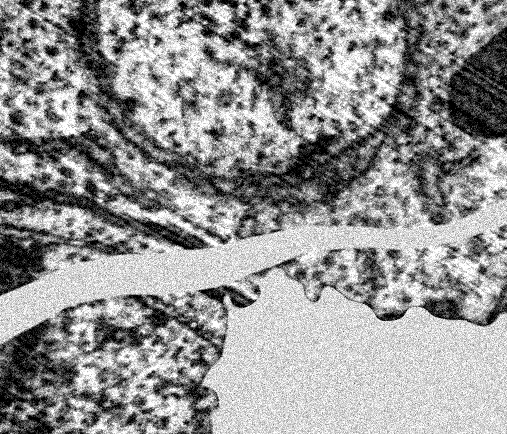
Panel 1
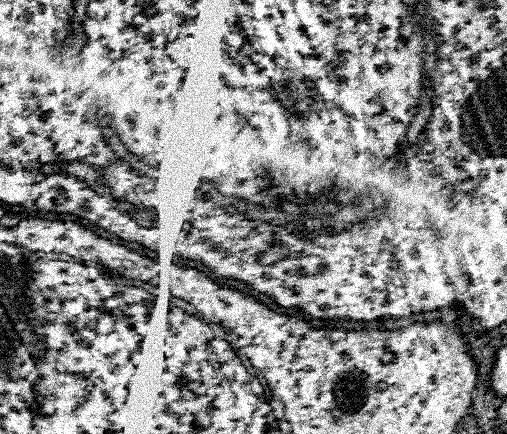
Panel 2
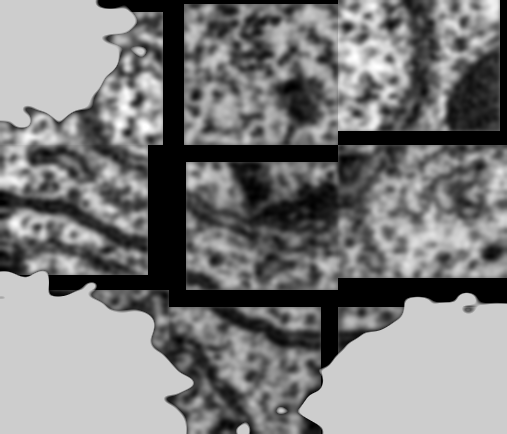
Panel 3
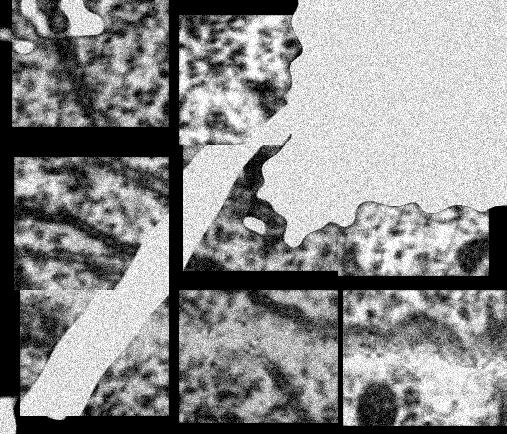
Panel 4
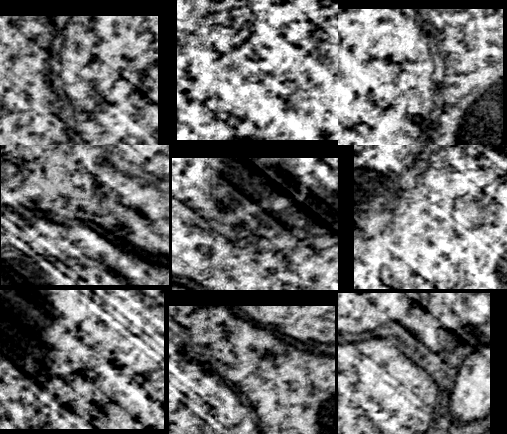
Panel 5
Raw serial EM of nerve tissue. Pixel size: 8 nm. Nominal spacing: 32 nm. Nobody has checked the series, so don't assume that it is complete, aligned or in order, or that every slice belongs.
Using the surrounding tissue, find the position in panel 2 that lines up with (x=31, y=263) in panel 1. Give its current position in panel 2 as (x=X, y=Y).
(x=22, y=278)

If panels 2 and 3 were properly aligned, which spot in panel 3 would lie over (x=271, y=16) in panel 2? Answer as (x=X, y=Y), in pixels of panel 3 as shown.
(x=281, y=19)

